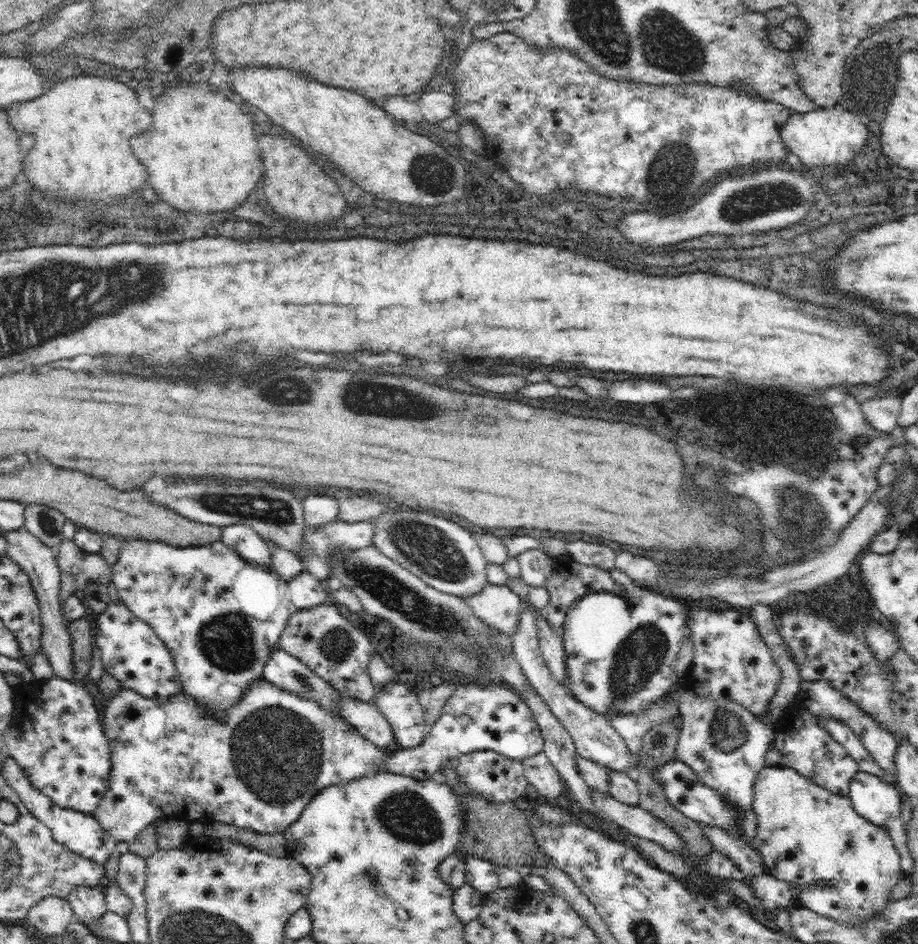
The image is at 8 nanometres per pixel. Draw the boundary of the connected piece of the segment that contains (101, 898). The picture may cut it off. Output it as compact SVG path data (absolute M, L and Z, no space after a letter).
M78 886L70 891L67 899L71 904L73 916L85 925L98 922L107 911L105 894L98 887Z

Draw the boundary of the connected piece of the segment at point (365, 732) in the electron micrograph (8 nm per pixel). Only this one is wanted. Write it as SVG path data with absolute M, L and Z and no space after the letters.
M342 696L339 712L364 738L385 749L394 742L394 733L386 717L373 701L360 701Z

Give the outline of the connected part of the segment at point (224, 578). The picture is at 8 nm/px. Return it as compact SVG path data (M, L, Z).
M124 539L121 540L122 546L118 560L113 564L112 581L122 601L138 618L147 622L154 630L154 633L164 641L171 656L173 656L179 677L182 683L183 692L202 703L208 713L212 713L216 718L222 718L235 702L241 700L249 686L262 678L263 670L270 656L271 650L278 645L279 639L286 628L288 619L293 611L290 598L288 596L287 582L281 580L278 573L274 571L272 565L258 565L254 562L246 561L236 552L230 552L222 540L211 542L206 546L199 547L175 547L166 545L160 541L147 541L144 539Z

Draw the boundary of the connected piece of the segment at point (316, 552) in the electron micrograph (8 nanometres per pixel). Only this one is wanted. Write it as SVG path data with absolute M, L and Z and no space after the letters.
M376 518L347 523L334 519L328 524L303 530L303 545L298 555L303 570L322 580L330 574L330 556L336 550L358 550L372 545Z

